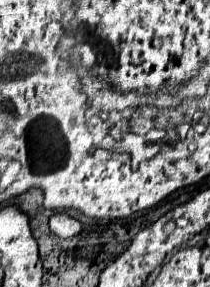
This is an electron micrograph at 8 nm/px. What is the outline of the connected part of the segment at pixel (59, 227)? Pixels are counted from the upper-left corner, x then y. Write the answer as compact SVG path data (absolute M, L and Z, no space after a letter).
M55 213L49 219L49 227L61 239L71 239L71 237L75 237L81 231L81 223L75 217L67 215L67 213Z

